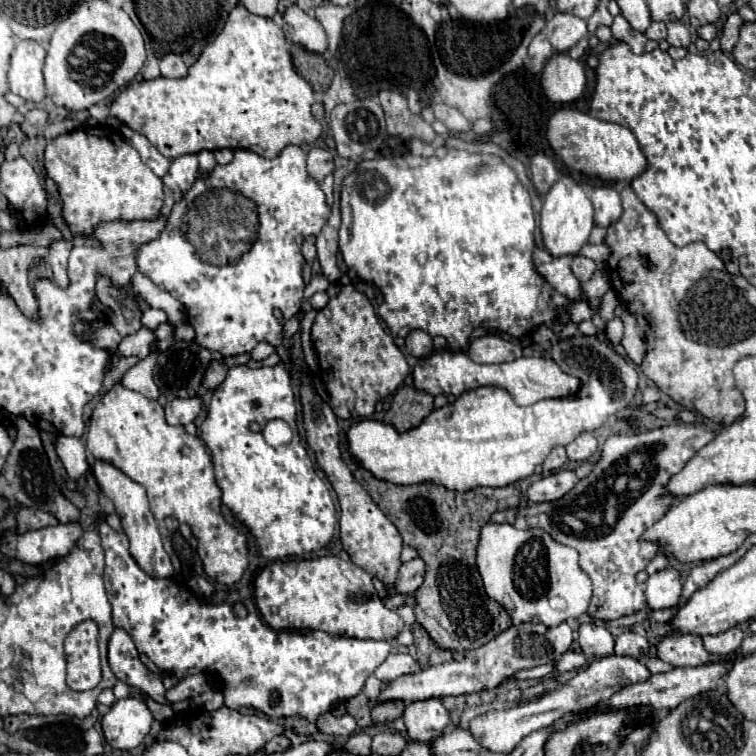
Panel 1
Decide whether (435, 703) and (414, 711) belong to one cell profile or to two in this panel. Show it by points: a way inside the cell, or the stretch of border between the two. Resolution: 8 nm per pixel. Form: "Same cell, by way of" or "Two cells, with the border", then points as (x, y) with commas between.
Same cell, by way of (425, 706)

